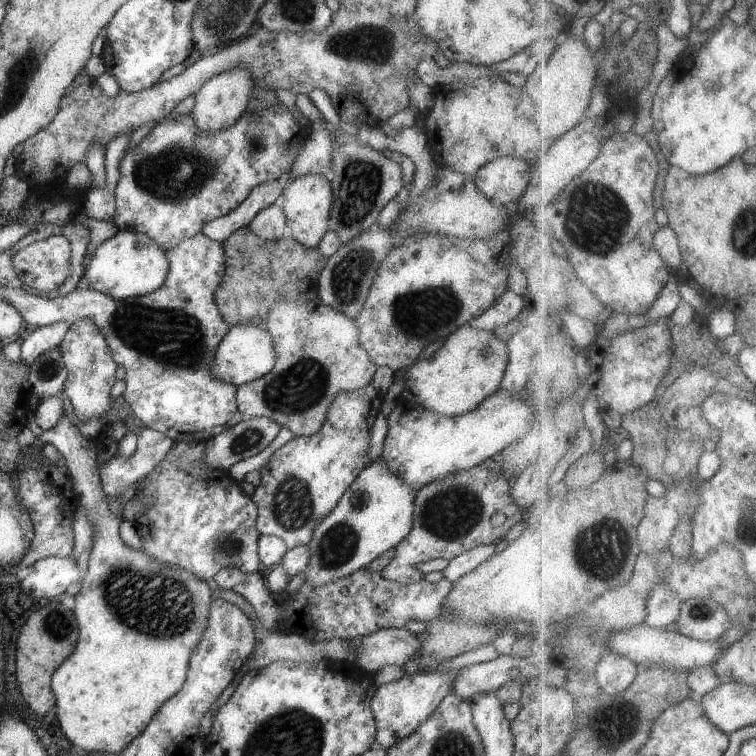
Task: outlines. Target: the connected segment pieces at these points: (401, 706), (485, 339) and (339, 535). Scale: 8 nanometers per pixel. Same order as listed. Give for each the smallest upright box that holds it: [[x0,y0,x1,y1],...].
[[370,670,459,751],[405,325,508,416],[304,459,415,588]]

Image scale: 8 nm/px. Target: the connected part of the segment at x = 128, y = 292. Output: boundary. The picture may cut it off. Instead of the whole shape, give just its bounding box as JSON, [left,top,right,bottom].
[85,230,169,300]

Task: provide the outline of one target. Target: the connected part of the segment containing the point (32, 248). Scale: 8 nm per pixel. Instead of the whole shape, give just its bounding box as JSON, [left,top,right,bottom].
[13,235,70,293]

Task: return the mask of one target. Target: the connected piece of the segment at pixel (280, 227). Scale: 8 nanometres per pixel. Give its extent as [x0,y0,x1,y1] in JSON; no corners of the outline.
[250,202,288,239]

